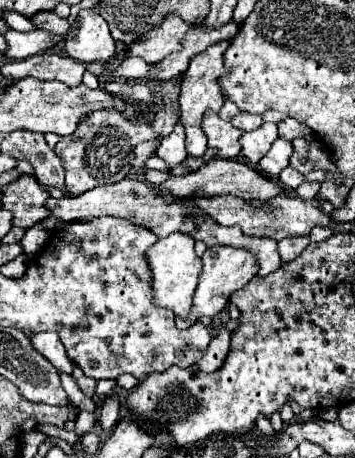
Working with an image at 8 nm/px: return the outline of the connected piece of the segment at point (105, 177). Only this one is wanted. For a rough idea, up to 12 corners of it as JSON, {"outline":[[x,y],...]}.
{"outline":[[112,82],[108,94],[136,104],[88,114],[56,152],[66,186],[80,196],[132,170],[134,148],[156,140],[154,92]]}

